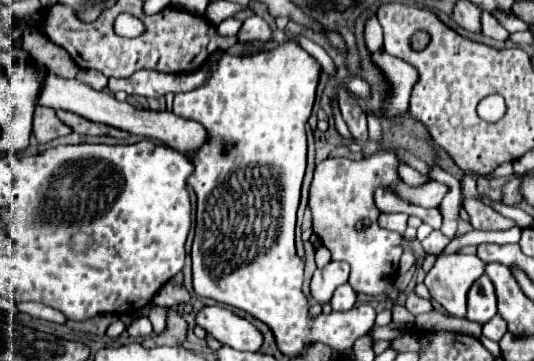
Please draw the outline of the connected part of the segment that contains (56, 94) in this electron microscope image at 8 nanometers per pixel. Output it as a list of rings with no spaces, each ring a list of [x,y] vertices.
[[[47,73],[45,83],[43,83],[43,91],[37,99],[37,105],[47,105],[53,109],[65,109],[71,113],[77,113],[89,121],[95,123],[105,123],[117,129],[123,129],[127,133],[135,133],[135,135],[143,135],[143,137],[151,137],[157,139],[173,149],[177,149],[179,153],[193,157],[195,151],[209,139],[209,135],[205,133],[205,127],[197,121],[189,121],[183,119],[179,115],[175,115],[173,111],[151,111],[151,109],[135,109],[133,105],[119,103],[113,93],[109,91],[93,91],[91,87],[87,87],[85,83],[77,81],[77,79],[61,79],[55,77],[53,73]]]

